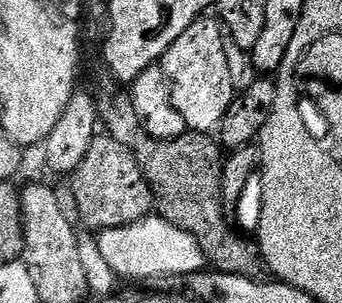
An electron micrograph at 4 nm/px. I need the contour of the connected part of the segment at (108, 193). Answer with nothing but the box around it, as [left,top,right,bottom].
[71,137,154,232]

